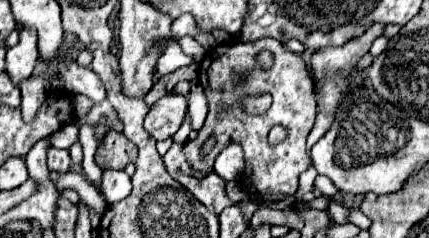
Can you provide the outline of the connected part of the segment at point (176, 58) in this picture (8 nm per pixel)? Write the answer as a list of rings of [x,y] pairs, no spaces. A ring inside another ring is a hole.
[[[168,42],[168,46],[164,46],[164,48],[166,50],[164,50],[164,54],[160,56],[160,62],[158,62],[158,74],[160,76],[170,74],[170,72],[174,72],[174,70],[178,70],[182,66],[188,66],[188,64],[196,62],[194,58],[186,56],[184,52],[180,52],[180,48],[176,44],[170,44]]]

